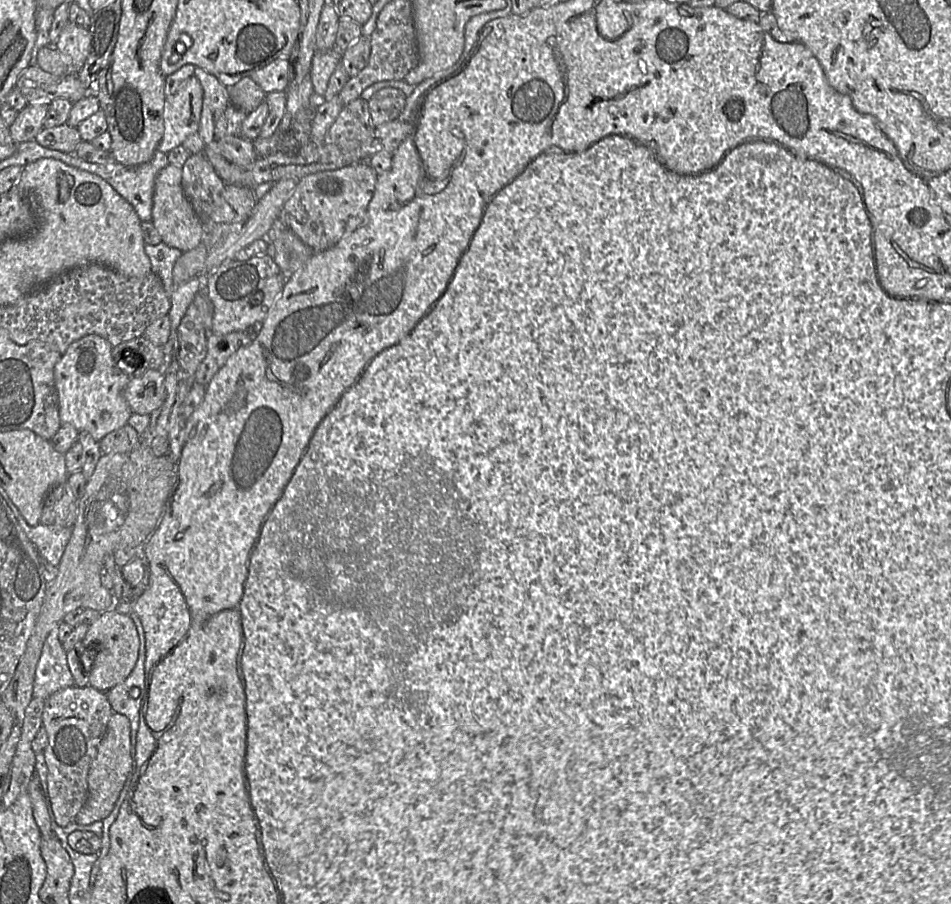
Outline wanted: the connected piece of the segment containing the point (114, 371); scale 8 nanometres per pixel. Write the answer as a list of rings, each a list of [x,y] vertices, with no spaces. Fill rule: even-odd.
[[[88,334],[72,342],[54,366],[61,424],[89,433],[96,442],[127,425],[132,415],[123,396],[131,378],[116,367],[111,349],[112,345],[102,336]]]

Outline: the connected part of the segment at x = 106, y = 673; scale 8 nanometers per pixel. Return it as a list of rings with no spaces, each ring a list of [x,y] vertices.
[[[115,610],[102,612],[89,625],[81,643],[86,649],[94,653],[93,667],[89,674],[89,685],[99,691],[108,691],[123,682],[132,672],[139,655],[140,640],[136,625],[129,615]]]

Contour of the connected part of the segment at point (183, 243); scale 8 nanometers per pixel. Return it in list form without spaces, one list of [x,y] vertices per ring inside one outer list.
[[[169,163],[155,178],[152,223],[166,245],[182,252],[194,249],[202,242],[205,224],[194,212],[181,186],[182,168]]]

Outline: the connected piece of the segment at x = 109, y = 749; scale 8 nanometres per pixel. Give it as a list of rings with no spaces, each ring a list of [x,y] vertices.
[[[113,713],[107,729],[101,740],[96,757],[88,773],[88,797],[76,815],[74,822],[79,825],[90,825],[104,820],[113,811],[122,791],[129,786],[136,769],[135,752],[131,745],[131,725],[128,718],[119,713]]]

